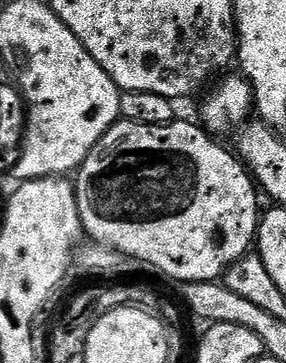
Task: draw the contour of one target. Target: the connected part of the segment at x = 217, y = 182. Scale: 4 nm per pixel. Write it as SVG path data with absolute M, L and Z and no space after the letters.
M123 118L116 121L110 130L90 150L90 154L80 164L74 176L76 186L76 201L80 215L80 227L88 232L93 241L105 244L107 248L126 254L129 261L141 260L160 272L165 272L172 280L180 280L184 284L197 284L207 280L219 281L228 268L238 262L238 258L249 255L256 238L256 229L262 215L262 208L256 205L258 188L254 183L247 167L231 151L227 152L220 144L215 144L213 137L199 123L187 124L183 118L177 118L171 124L162 126L142 126L138 122L130 122Z

